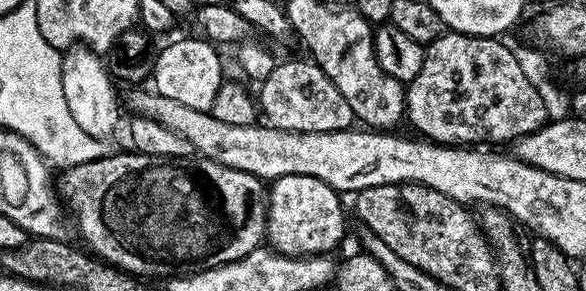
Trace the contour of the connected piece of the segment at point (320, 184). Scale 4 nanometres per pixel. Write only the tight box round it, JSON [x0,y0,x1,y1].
[266,176,344,256]

